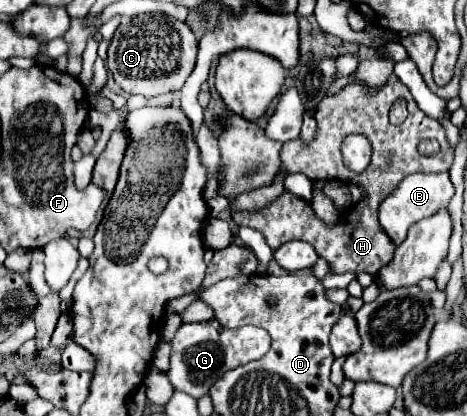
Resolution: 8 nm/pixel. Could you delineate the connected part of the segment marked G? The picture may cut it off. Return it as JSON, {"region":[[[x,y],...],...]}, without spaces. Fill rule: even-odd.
{"region":[[[209,319],[203,323],[181,325],[171,345],[171,369],[167,371],[167,377],[171,379],[175,391],[183,391],[199,399],[225,371],[263,357],[271,345],[271,339],[261,327],[249,325],[241,329],[225,329],[217,319]]]}

